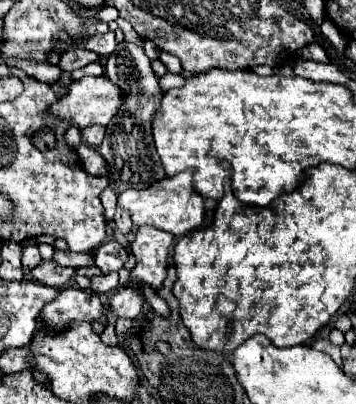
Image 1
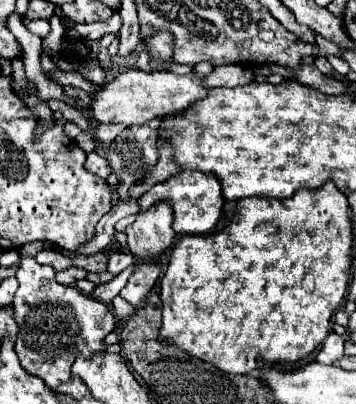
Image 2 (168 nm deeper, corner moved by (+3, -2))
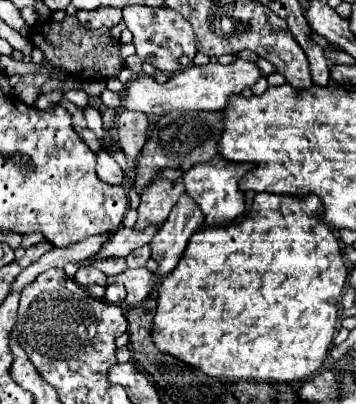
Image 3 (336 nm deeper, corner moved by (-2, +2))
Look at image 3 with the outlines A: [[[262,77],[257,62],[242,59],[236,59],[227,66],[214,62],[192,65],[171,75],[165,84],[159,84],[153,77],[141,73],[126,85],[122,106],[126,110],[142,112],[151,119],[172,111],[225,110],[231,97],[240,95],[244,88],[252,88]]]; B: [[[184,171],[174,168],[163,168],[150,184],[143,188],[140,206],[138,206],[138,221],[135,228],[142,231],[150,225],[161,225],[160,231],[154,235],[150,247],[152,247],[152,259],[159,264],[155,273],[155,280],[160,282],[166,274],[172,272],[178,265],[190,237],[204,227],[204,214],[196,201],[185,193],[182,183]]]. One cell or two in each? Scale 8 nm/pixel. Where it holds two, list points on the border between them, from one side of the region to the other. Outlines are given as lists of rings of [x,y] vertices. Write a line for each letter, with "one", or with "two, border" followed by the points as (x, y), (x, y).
A: one
B: two, border (184, 192), (171, 209), (160, 224)

